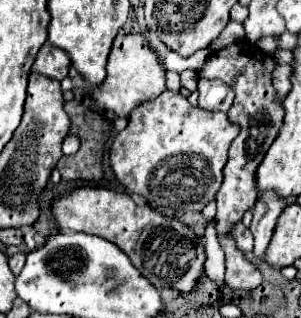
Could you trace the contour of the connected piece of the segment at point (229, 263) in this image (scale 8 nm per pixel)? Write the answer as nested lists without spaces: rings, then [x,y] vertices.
[[[238,41],[222,51],[216,51],[208,57],[208,61],[198,69],[198,75],[204,79],[222,79],[226,81],[234,91],[236,99],[232,109],[228,111],[228,117],[232,123],[240,125],[240,135],[232,141],[230,157],[224,167],[224,183],[216,195],[218,201],[218,213],[216,213],[216,231],[220,237],[220,245],[226,253],[226,283],[232,289],[252,291],[262,283],[260,269],[250,263],[244,253],[236,247],[236,241],[230,237],[232,227],[242,219],[242,215],[254,207],[258,191],[256,191],[256,167],[262,163],[268,147],[276,139],[284,109],[282,103],[274,101],[274,87],[272,87],[272,71],[276,63],[270,55],[260,51],[256,45],[248,41]]]

